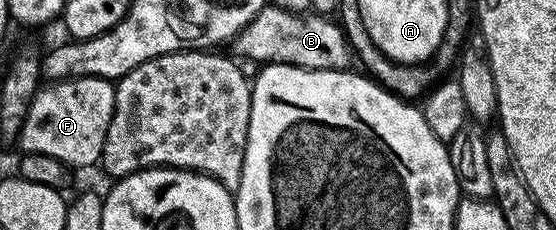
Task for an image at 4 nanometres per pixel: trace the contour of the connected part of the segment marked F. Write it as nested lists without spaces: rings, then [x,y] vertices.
[[[73,77],[66,81],[44,84],[35,90],[31,98],[23,126],[17,138],[17,145],[23,153],[40,153],[53,155],[53,159],[61,159],[68,167],[75,165],[91,165],[103,155],[105,135],[109,131],[109,123],[115,110],[115,85],[103,77]]]

